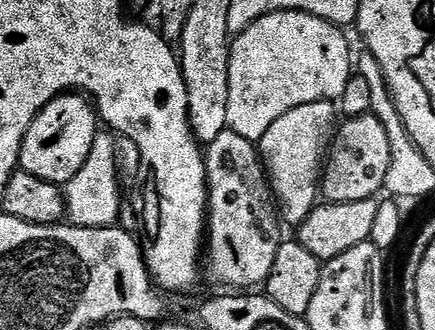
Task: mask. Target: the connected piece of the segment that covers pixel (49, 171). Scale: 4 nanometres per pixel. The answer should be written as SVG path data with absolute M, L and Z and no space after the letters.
M83 95L56 96L34 118L22 142L19 167L34 174L34 178L67 186L70 178L74 178L74 174L86 166L86 158L90 158L90 146L94 146L97 131L98 113Z

